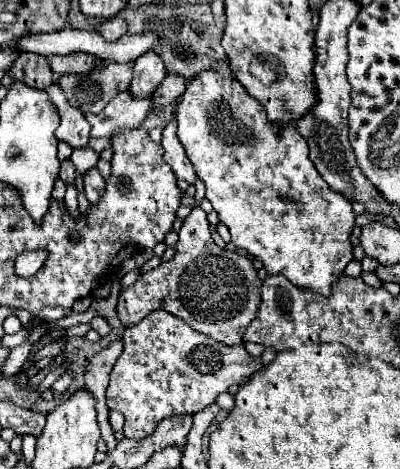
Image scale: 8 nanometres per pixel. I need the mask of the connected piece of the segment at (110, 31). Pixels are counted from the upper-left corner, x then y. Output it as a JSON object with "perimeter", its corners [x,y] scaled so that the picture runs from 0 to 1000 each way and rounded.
{"perimeter":[[[288,34],[268,47],[253,51],[248,68],[263,77],[263,85],[283,90],[283,85],[298,85],[308,72],[318,72],[318,47],[303,38],[303,34]]]}

